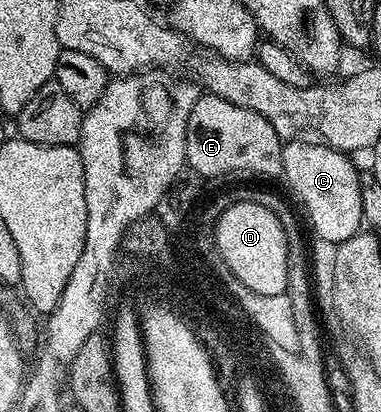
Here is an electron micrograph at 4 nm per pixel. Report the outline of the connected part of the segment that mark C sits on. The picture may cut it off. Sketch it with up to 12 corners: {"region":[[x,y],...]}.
{"region":[[323,143],[283,144],[283,173],[330,245],[364,226],[360,172]]}

